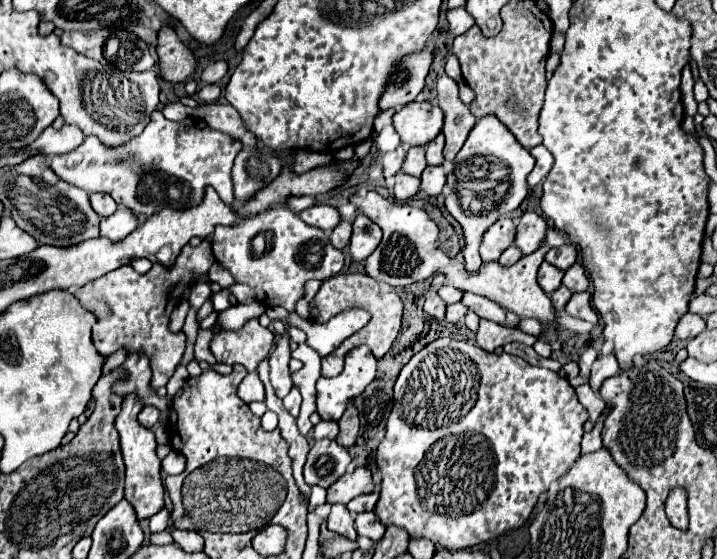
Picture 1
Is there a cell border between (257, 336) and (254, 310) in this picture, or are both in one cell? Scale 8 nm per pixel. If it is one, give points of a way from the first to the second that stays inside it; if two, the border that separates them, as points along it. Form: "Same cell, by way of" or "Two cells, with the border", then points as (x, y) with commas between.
Two cells, with the border (218, 325), (224, 330), (238, 331), (242, 329), (242, 326), (250, 318), (259, 318)

